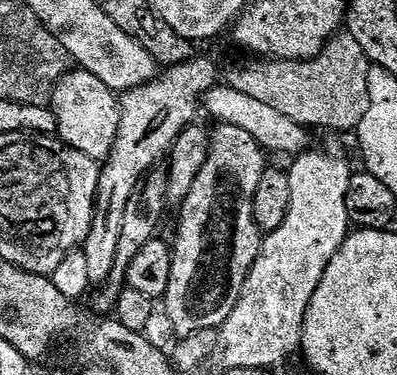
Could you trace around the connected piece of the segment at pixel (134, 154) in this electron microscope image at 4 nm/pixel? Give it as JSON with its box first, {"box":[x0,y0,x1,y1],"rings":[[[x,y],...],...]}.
{"box":[83,56,217,284],"rings":[[[194,56],[189,61],[170,66],[152,82],[143,84],[139,88],[131,88],[120,95],[121,111],[119,112],[119,132],[115,136],[115,144],[111,148],[108,158],[101,166],[101,175],[93,204],[93,223],[87,232],[87,240],[83,253],[87,256],[87,276],[90,283],[104,284],[109,281],[109,273],[115,268],[115,256],[119,252],[119,235],[123,228],[123,215],[127,209],[127,200],[131,192],[135,192],[135,184],[154,166],[158,165],[173,149],[175,140],[194,121],[193,105],[198,105],[199,99],[205,91],[213,89],[217,70],[209,58]]]}

